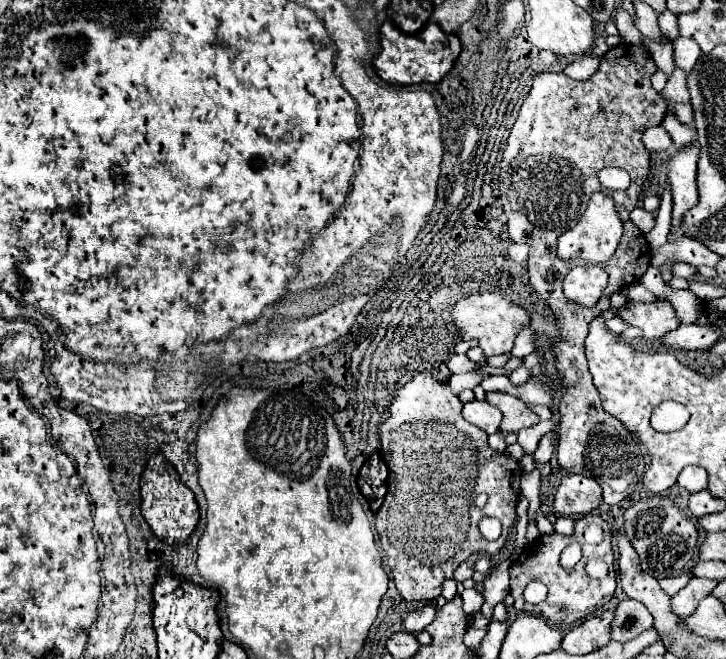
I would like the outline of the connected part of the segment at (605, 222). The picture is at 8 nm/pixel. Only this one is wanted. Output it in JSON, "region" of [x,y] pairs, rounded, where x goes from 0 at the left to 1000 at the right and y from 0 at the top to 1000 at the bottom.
{"region":[[[820,291],[814,297],[814,303],[809,310],[809,319],[803,322],[800,334],[770,361],[767,392],[773,392],[773,395],[818,393],[820,401],[832,399],[844,388],[850,370],[855,364],[855,355],[858,355],[858,337],[850,328],[847,303],[842,297],[836,297],[833,291]]]}

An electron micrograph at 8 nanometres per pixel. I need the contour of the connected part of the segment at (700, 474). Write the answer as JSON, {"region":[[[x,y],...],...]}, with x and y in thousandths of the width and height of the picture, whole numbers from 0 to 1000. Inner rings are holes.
{"region":[[[946,707],[938,719],[933,734],[949,747],[966,747],[974,741],[977,725],[974,725],[974,713],[966,707]]]}

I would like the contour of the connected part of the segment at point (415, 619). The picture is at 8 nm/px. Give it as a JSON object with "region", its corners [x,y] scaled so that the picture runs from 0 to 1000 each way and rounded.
{"region":[[[588,917],[588,920],[580,920],[574,926],[569,926],[561,938],[558,938],[558,953],[566,956],[569,962],[580,959],[585,950],[594,947],[594,941],[599,938],[599,920],[596,917]]]}

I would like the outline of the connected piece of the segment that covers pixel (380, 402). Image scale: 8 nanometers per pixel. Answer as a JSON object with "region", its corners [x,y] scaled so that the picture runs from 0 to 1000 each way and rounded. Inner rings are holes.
{"region":[[[461,519],[442,528],[442,577],[420,577],[420,598],[434,601],[445,619],[459,628],[470,665],[475,668],[481,695],[486,695],[486,716],[503,704],[503,695],[522,689],[536,710],[536,744],[528,759],[528,786],[522,786],[522,819],[533,844],[533,859],[541,871],[544,889],[558,910],[596,910],[607,904],[607,883],[621,877],[627,862],[649,841],[682,844],[707,798],[715,756],[715,701],[698,689],[679,686],[671,674],[671,659],[660,656],[652,643],[638,637],[638,613],[618,586],[605,577],[602,564],[585,564],[585,571],[569,571],[563,580],[552,577],[508,577],[494,558],[461,558]],[[668,747],[674,753],[665,771],[654,768],[654,753]],[[671,783],[682,783],[693,792],[693,810],[687,819],[668,819],[660,810],[660,792]]]}

